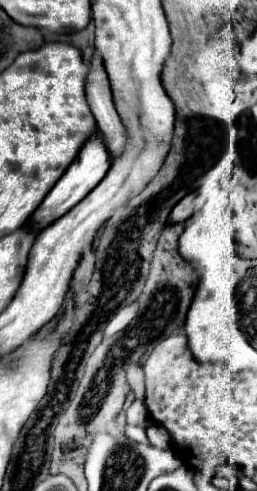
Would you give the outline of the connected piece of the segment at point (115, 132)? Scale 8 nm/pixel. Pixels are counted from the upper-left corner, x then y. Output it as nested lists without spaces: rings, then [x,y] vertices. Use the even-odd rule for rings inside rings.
[[[94,52],[92,62],[90,62],[90,72],[86,78],[86,98],[88,98],[90,110],[96,118],[98,130],[102,132],[104,142],[116,160],[124,148],[126,134],[124,134],[120,116],[114,108],[114,96],[110,90],[110,80],[108,80],[106,68],[102,64],[104,62],[102,62],[100,54]]]

